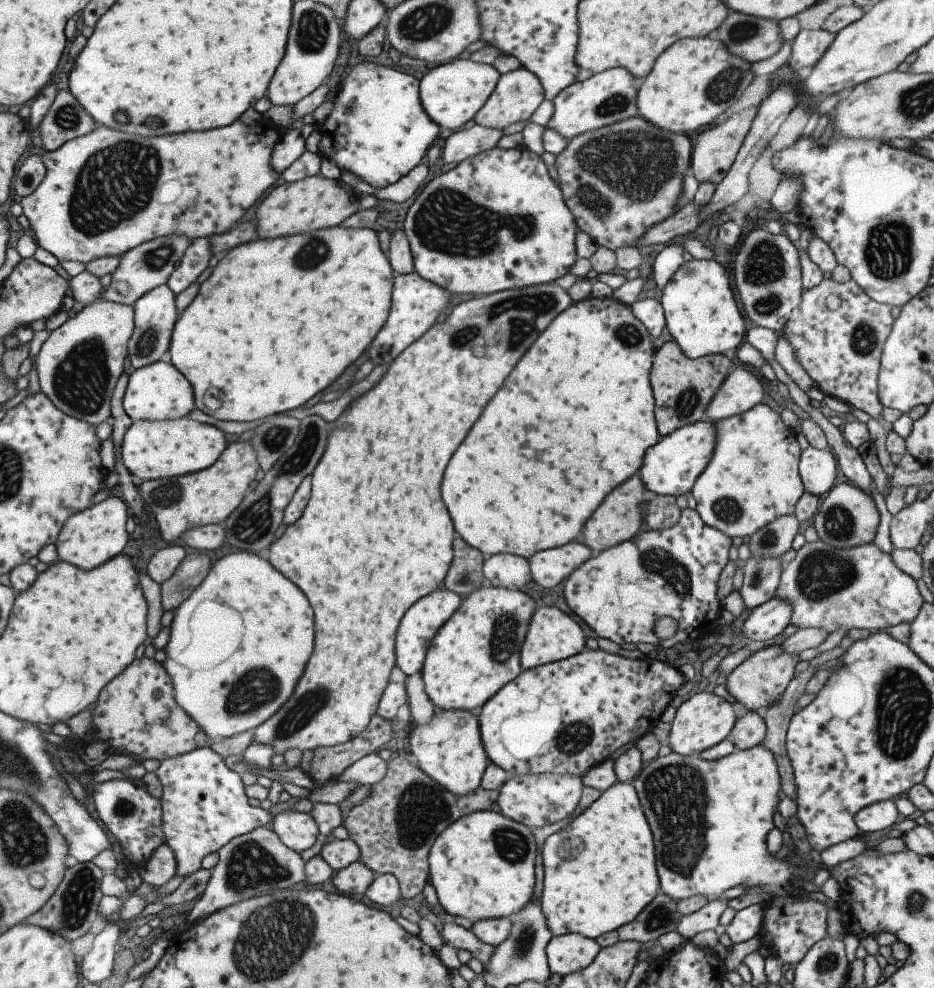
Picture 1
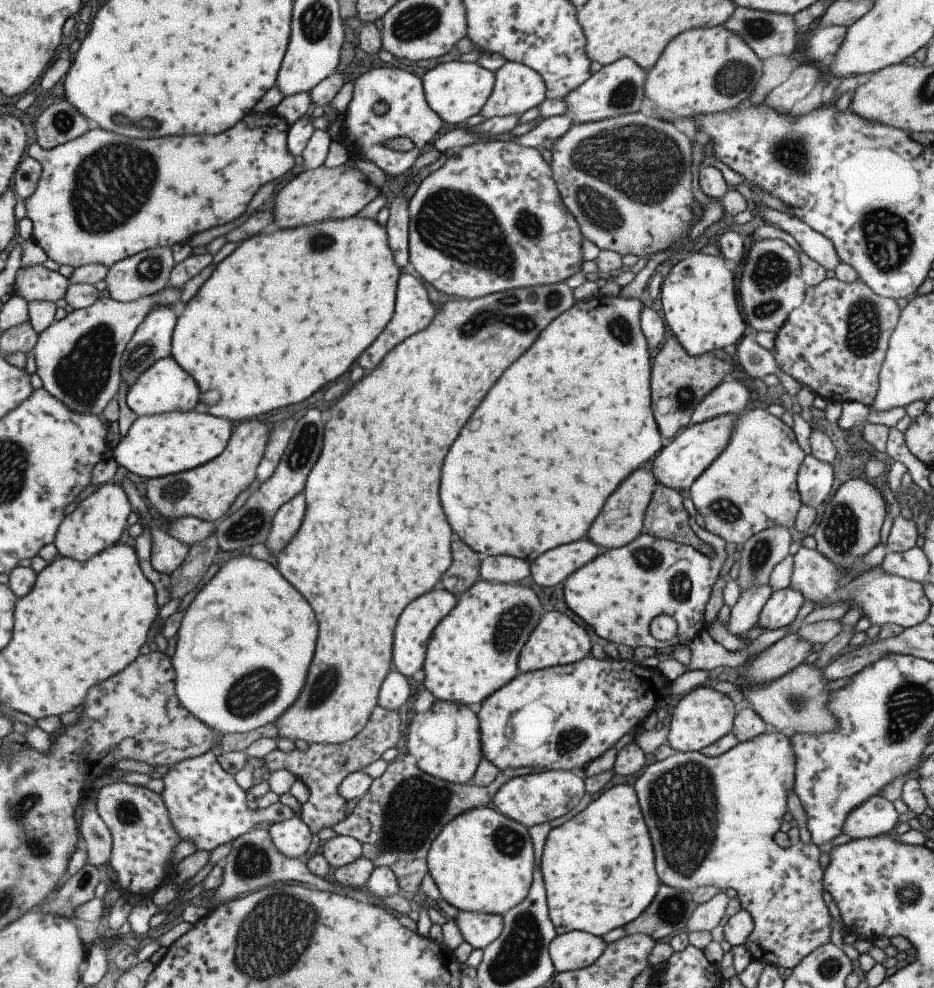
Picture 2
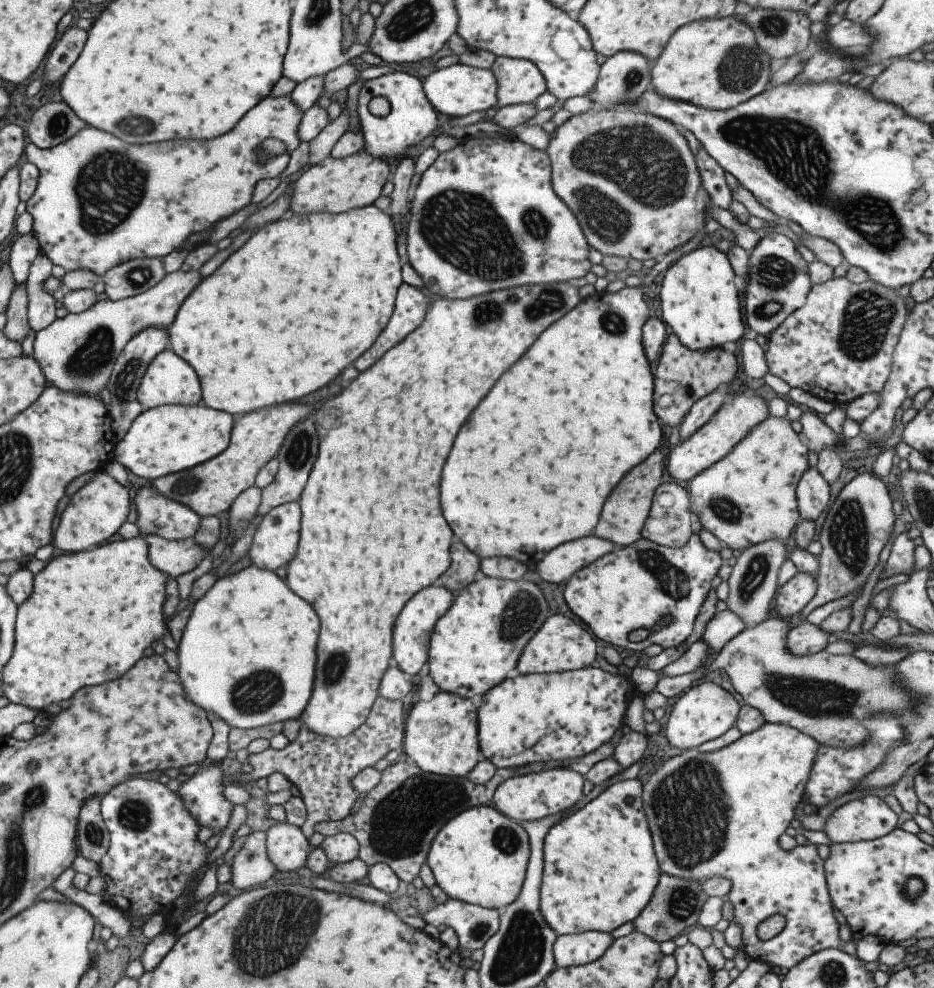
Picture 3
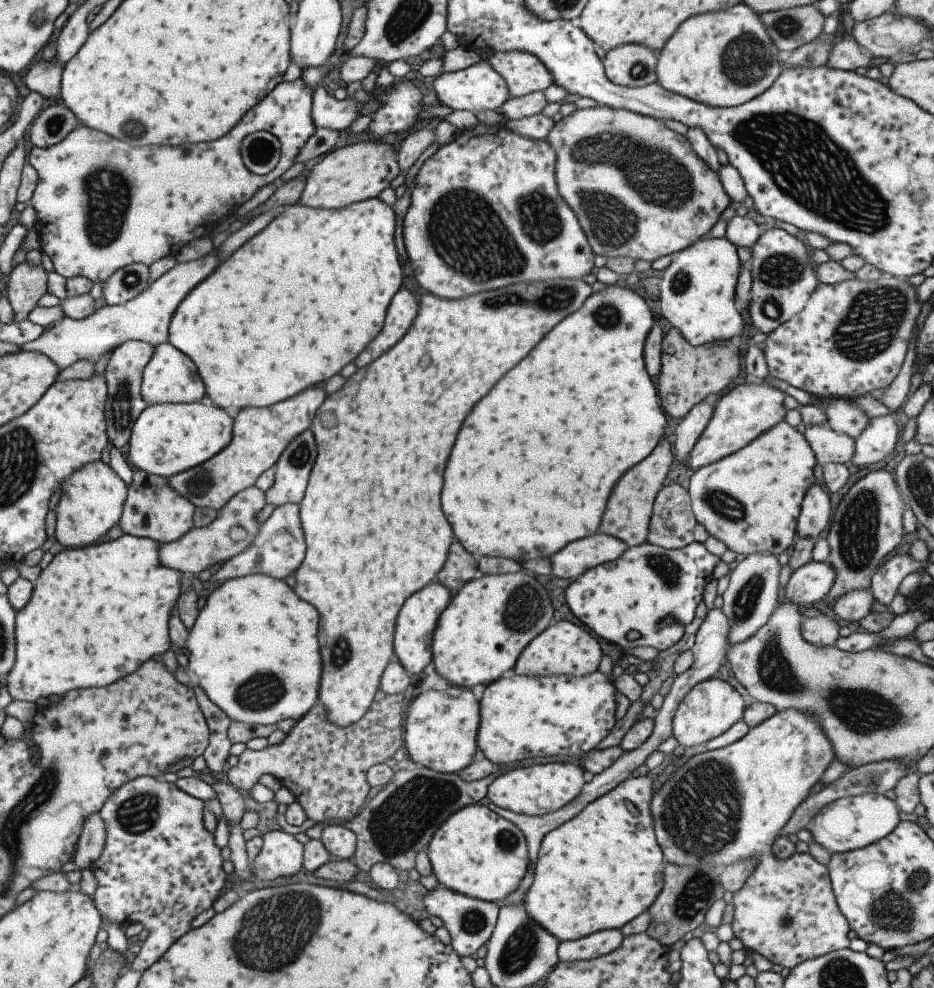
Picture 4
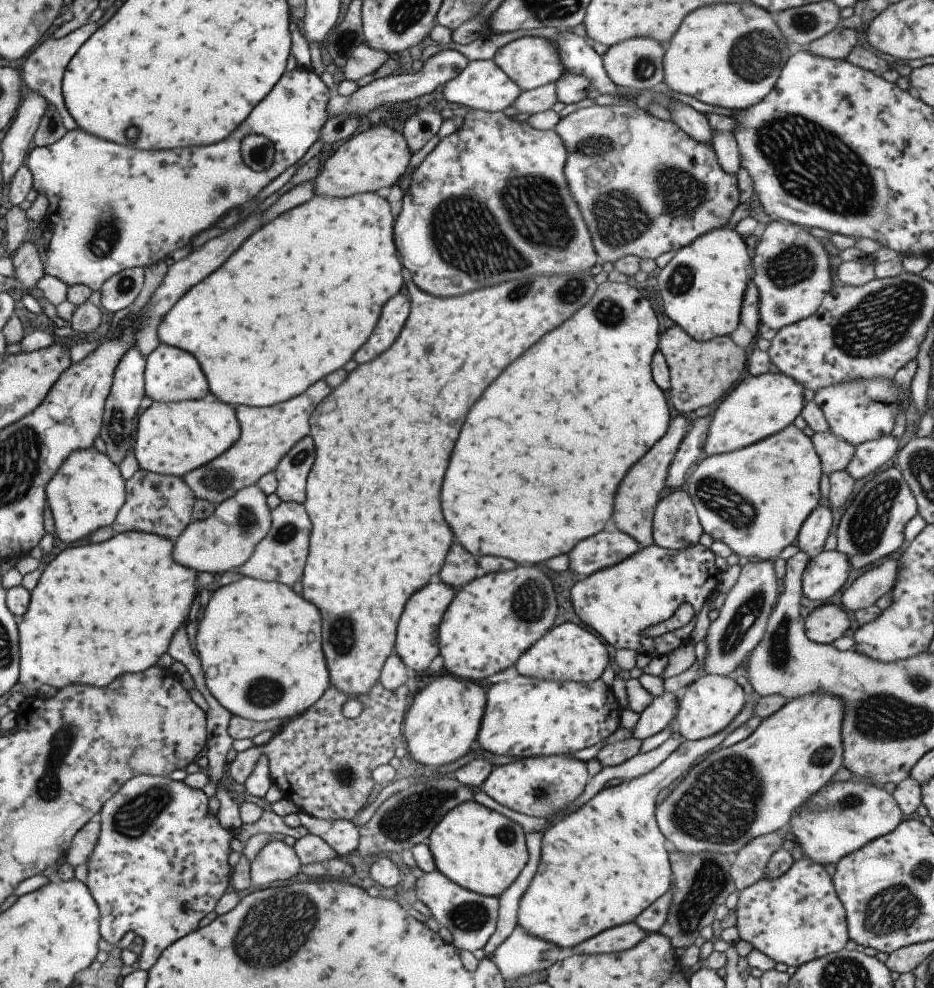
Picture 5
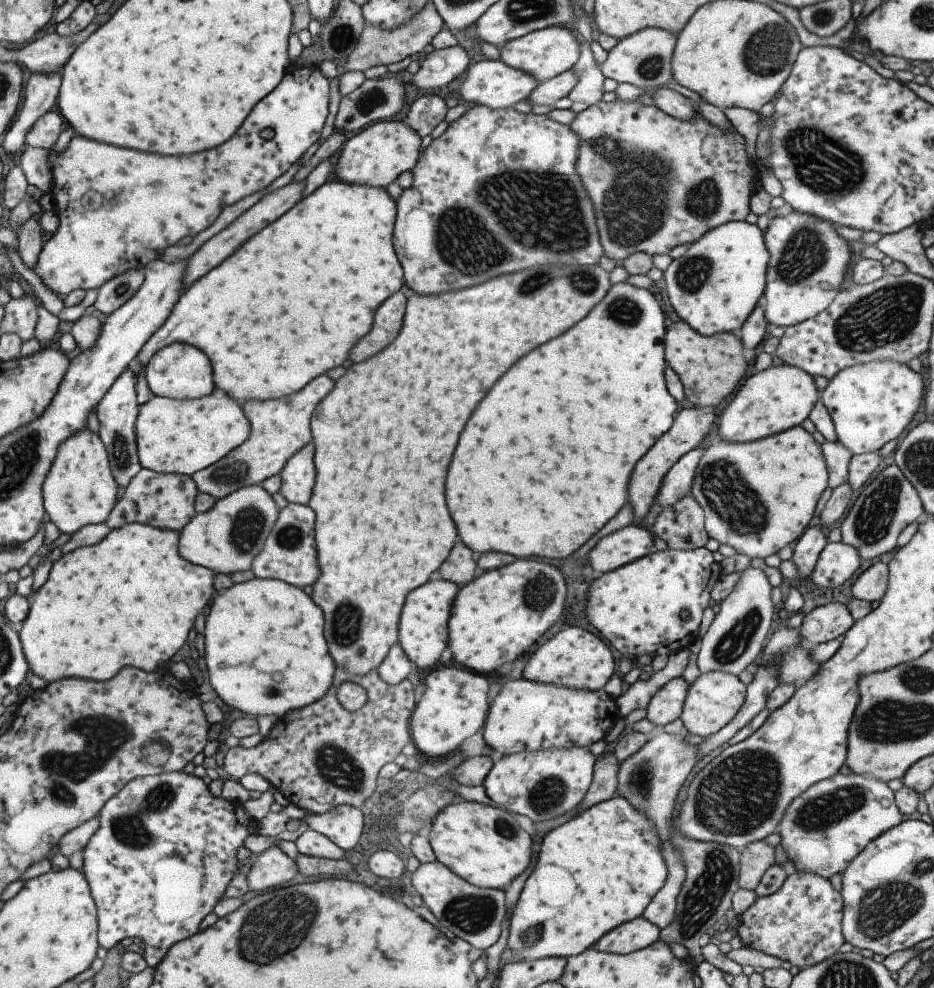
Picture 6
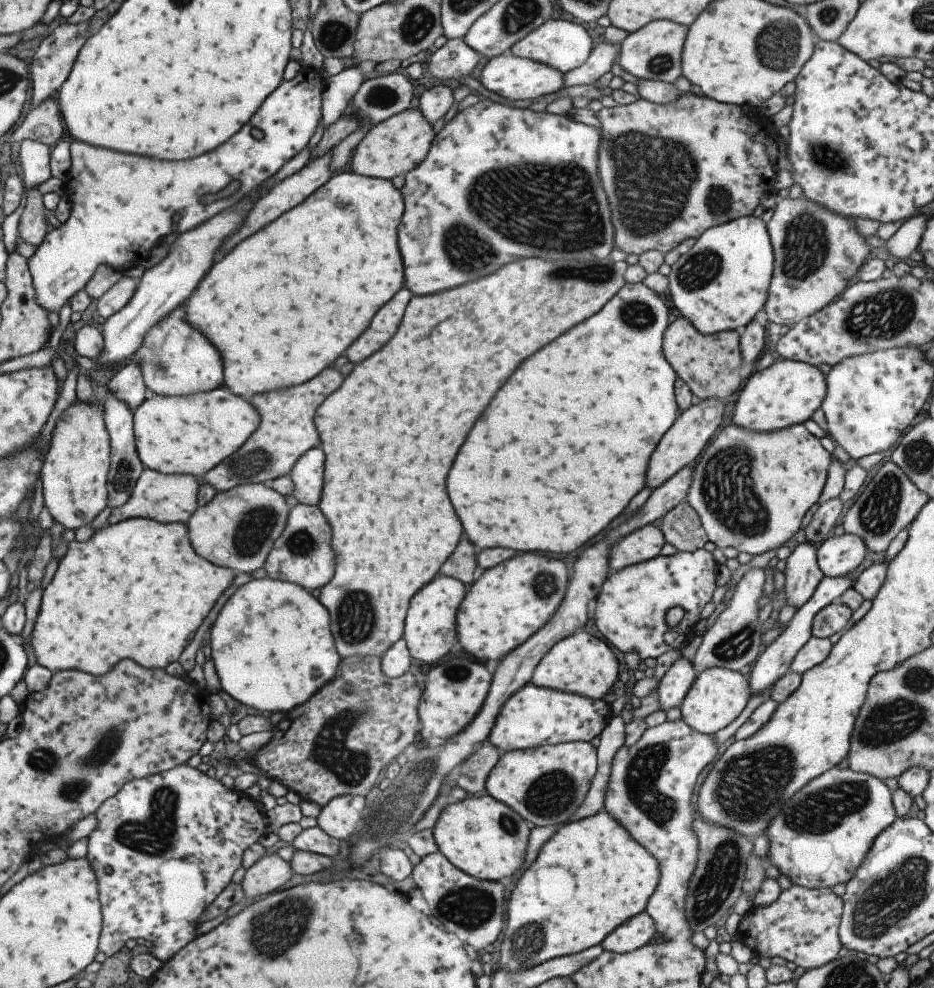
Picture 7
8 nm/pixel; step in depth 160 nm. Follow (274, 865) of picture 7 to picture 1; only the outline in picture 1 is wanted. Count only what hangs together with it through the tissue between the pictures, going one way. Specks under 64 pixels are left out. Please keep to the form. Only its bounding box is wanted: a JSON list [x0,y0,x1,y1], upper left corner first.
[268,810,319,853]

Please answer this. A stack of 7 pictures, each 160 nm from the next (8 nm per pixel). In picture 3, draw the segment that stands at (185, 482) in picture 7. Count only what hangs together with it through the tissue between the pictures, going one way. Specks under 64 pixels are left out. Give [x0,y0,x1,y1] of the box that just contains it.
[133,485,200,541]

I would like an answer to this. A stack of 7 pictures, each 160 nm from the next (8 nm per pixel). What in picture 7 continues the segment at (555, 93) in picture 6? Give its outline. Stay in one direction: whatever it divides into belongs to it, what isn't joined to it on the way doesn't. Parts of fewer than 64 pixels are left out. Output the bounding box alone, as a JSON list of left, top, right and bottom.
[564,41,620,86]

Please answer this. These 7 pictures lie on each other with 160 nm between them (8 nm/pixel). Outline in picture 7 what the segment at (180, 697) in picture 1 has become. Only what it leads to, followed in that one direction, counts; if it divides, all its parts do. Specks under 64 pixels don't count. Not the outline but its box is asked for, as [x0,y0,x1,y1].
[208,576,341,713]

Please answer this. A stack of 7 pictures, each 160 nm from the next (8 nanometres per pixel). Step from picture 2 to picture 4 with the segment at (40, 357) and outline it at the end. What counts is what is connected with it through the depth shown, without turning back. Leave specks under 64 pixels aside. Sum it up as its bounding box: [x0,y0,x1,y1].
[20,248,221,370]

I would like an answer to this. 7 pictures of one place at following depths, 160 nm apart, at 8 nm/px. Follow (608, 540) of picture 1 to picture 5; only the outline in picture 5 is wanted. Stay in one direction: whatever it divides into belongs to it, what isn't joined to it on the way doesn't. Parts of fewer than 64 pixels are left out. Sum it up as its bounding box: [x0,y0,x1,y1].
[609,414,689,549]

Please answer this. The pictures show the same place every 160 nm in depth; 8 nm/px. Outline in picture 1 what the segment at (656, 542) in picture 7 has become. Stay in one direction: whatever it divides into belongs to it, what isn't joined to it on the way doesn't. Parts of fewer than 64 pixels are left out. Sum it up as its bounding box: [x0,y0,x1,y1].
[528,539,593,588]

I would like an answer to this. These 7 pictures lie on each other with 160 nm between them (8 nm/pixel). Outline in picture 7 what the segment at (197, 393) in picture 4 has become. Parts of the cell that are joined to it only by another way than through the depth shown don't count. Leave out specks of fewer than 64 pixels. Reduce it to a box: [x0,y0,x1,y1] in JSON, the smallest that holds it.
[128,305,222,397]

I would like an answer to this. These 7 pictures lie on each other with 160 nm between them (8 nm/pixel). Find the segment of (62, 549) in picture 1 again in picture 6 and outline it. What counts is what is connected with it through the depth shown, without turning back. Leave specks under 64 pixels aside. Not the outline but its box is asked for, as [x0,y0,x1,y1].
[41,428,116,538]

